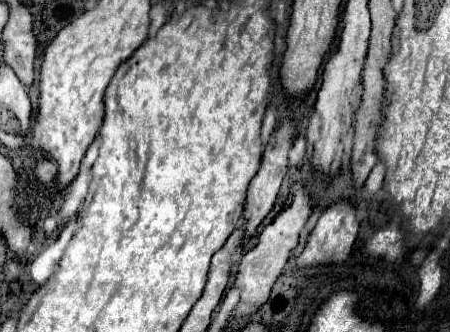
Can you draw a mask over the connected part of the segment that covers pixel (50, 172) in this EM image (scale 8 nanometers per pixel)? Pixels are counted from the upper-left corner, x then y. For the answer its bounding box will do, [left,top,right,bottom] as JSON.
[35,159,57,185]

